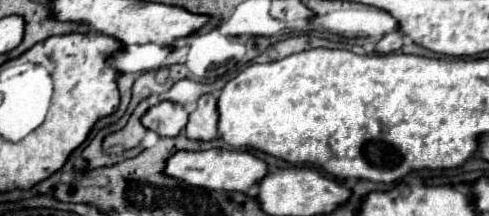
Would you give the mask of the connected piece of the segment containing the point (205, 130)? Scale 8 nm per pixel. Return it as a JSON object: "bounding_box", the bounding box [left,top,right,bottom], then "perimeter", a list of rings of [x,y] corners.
{"bounding_box":[185,94,217,140],"perimeter":[[[205,94],[199,98],[197,108],[189,114],[185,136],[193,140],[211,140],[217,136],[217,96]]]}

